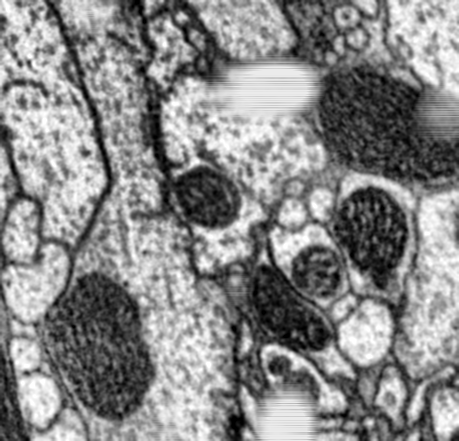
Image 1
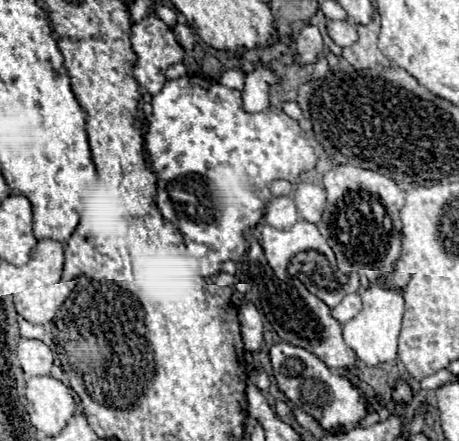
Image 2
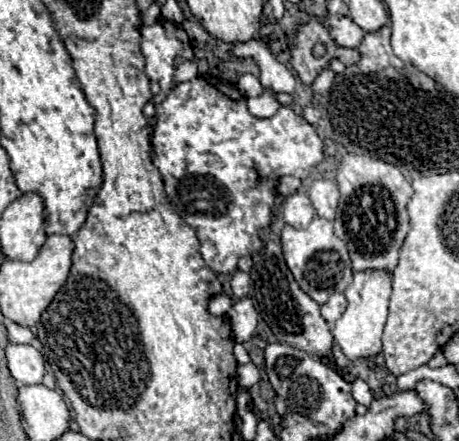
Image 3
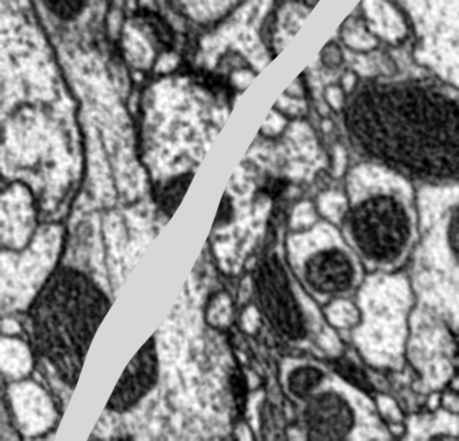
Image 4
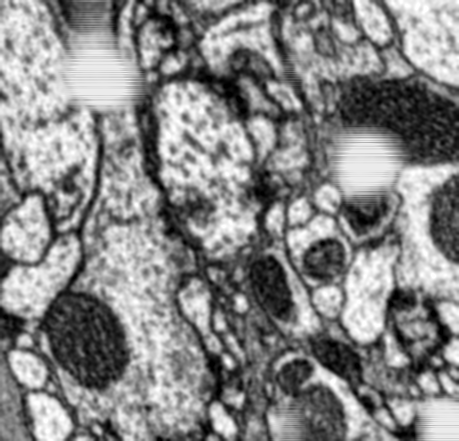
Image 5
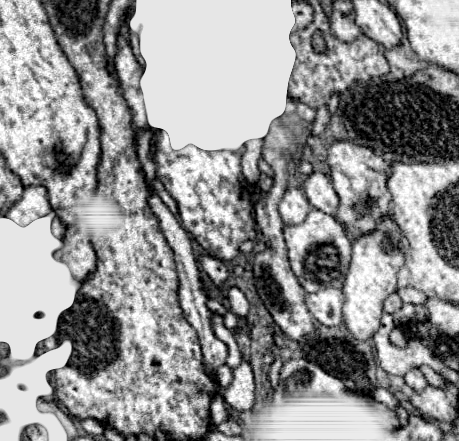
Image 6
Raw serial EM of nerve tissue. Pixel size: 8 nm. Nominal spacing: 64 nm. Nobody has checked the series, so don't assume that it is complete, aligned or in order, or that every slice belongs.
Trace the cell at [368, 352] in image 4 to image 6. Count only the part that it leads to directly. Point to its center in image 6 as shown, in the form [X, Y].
[377, 257]

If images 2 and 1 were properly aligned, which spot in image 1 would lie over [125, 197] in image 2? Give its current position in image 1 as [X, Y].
[135, 196]

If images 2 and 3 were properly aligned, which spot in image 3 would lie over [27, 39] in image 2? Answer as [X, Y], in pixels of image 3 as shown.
[34, 37]

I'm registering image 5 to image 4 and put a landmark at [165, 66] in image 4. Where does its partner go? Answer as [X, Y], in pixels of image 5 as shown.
[176, 69]

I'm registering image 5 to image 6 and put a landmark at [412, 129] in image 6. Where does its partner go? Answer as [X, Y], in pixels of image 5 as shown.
[413, 128]

